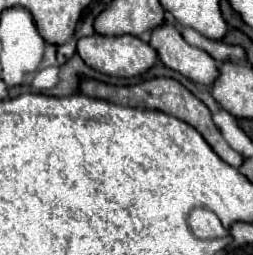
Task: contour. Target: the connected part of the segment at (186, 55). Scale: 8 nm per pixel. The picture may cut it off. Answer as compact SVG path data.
M163 24L151 32L149 44L157 50L161 62L185 78L211 86L219 76L219 64L205 50L187 44L173 24Z

